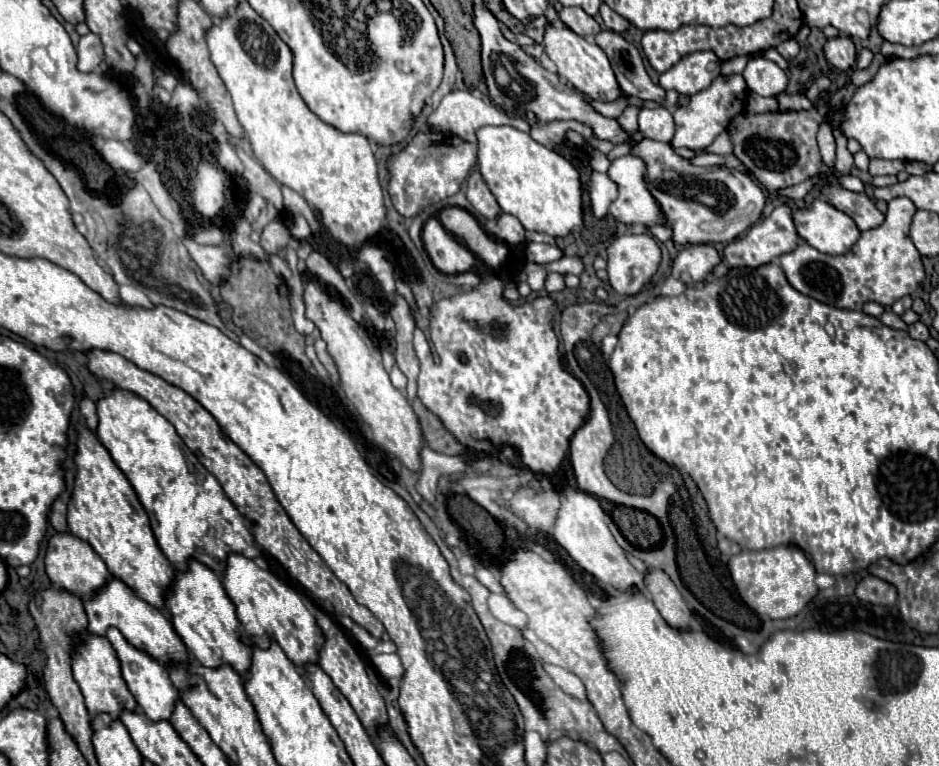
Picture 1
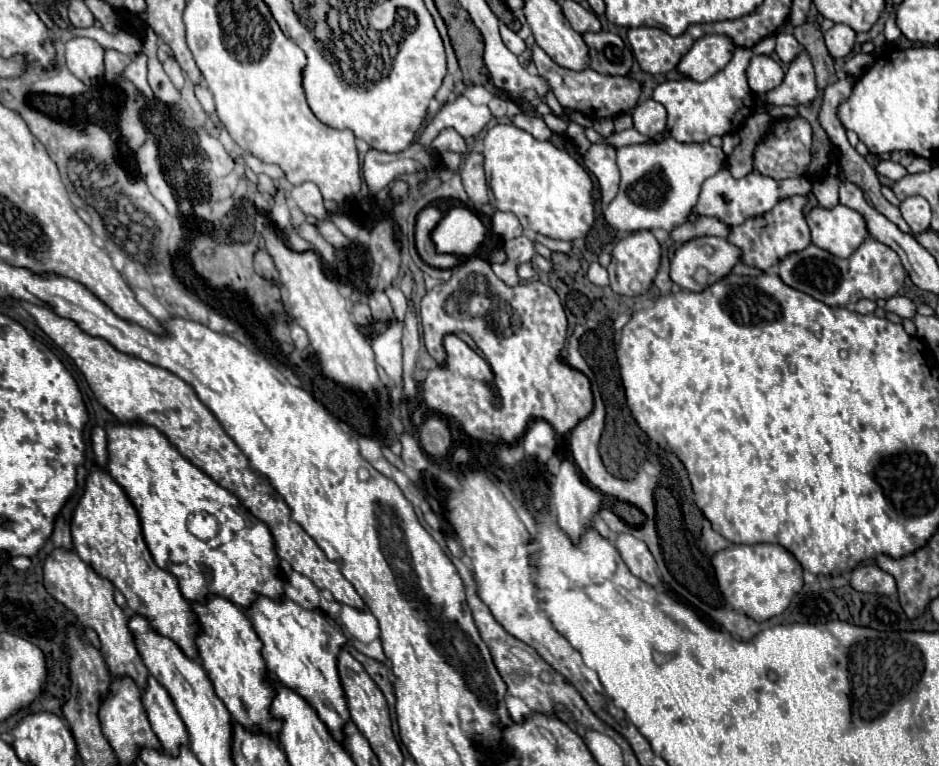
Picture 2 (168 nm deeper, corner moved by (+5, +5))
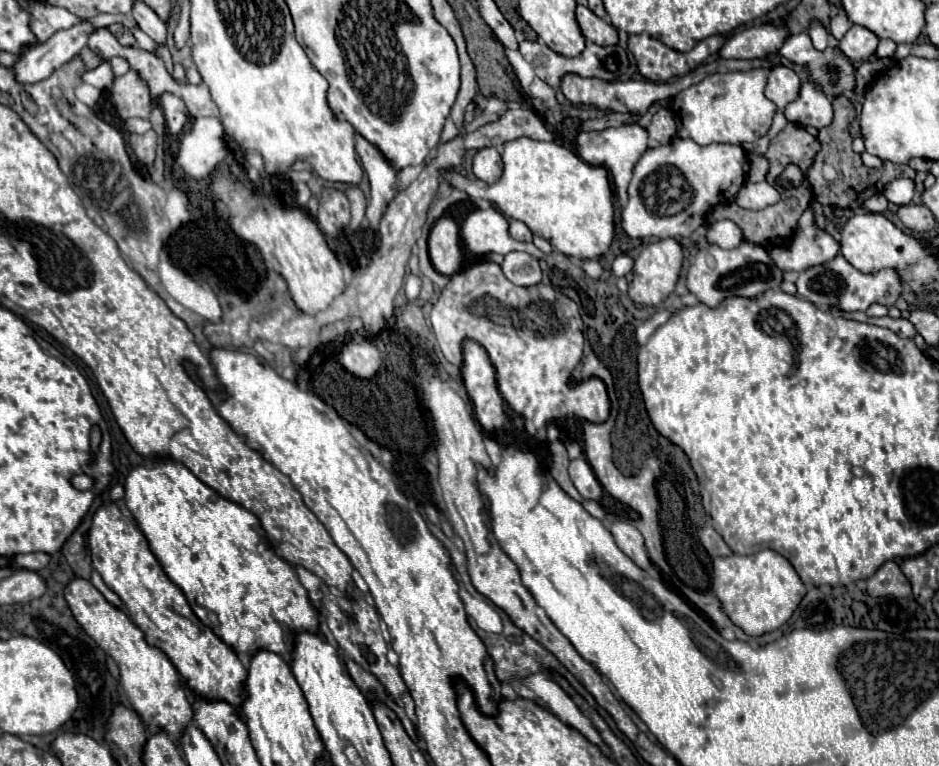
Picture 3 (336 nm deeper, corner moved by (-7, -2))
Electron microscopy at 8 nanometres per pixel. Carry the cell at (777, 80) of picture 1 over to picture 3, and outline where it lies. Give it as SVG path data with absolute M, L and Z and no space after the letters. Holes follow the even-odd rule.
M777 65L769 73L769 83L765 87L765 97L771 99L779 109L783 109L787 103L797 99L799 89L801 89L799 75L785 65Z

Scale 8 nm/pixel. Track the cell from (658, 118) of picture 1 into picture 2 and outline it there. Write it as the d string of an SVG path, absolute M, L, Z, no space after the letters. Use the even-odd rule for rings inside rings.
M645 100L641 104L637 104L637 108L631 112L635 128L645 134L645 136L657 136L657 134L665 134L665 126L667 126L667 112L661 104L657 104L655 100Z

